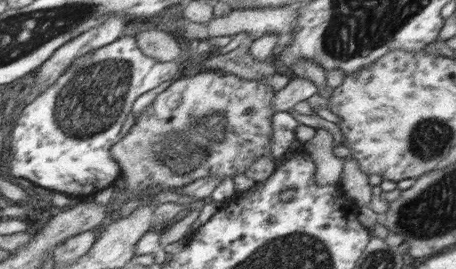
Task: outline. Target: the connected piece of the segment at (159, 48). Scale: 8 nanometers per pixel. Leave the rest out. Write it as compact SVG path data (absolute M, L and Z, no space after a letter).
M149 29L139 31L134 37L140 50L157 61L166 62L182 57L183 48L180 46L180 41L165 31Z

